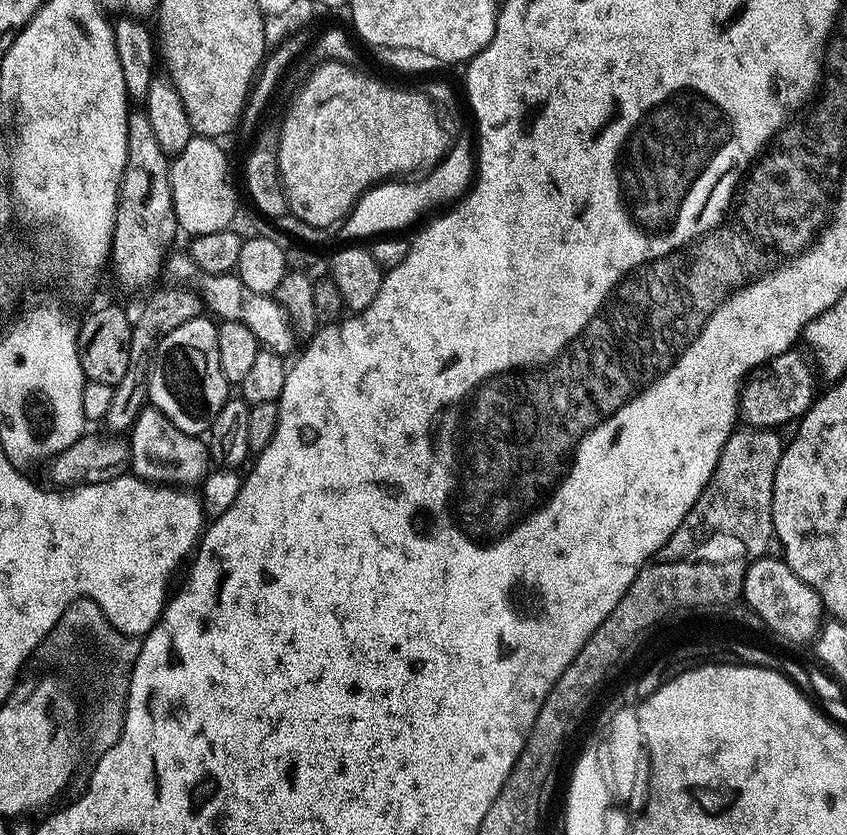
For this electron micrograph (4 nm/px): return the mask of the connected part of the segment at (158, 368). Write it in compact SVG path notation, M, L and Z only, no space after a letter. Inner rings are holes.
M207 315L196 316L190 322L182 322L170 334L166 334L156 343L154 351L150 356L150 367L148 369L148 382L146 385L146 396L151 407L157 408L162 414L168 416L178 430L182 430L191 436L200 436L211 429L218 410L222 410L224 403L229 400L229 380L222 374L222 362L218 362L218 334L217 325L211 324Z

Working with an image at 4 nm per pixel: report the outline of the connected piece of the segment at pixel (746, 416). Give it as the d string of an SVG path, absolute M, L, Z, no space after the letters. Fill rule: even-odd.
M796 350L783 352L776 357L771 367L757 367L748 373L740 389L739 419L743 423L745 420L748 428L761 430L775 429L775 424L784 424L787 420L795 421L812 406L814 391L812 392L811 376L807 362L796 353Z

